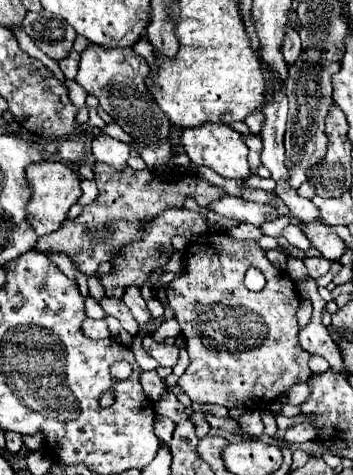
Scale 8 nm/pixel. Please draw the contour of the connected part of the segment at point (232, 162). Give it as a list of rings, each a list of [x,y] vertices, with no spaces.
[[[202,124],[196,128],[186,128],[182,132],[182,146],[188,158],[192,160],[192,164],[206,166],[224,178],[246,180],[252,174],[250,164],[248,164],[248,146],[244,144],[242,134],[234,132],[226,124]]]

